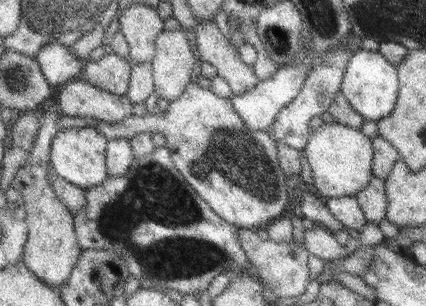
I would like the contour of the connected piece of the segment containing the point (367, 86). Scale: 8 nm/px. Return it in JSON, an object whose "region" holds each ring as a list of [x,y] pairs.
{"region":[[[355,50],[345,64],[339,92],[345,101],[363,119],[376,122],[389,115],[397,97],[397,78],[395,65],[389,63],[379,52]]]}

